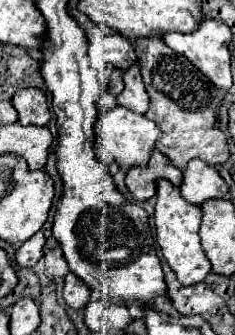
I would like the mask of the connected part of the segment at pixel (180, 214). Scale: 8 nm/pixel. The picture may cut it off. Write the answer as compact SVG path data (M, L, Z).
M158 180L158 194L156 194L156 212L154 212L154 222L156 222L156 240L158 246L170 264L170 268L176 272L176 278L182 286L198 284L206 278L206 274L212 270L210 260L206 258L200 238L198 238L198 228L200 228L200 206L194 206L186 202L180 194L180 190L168 182L168 180Z

